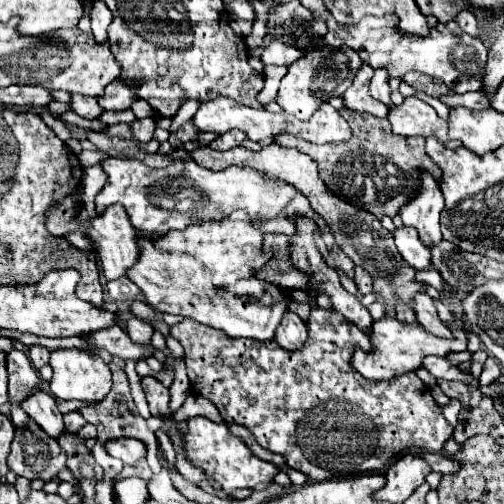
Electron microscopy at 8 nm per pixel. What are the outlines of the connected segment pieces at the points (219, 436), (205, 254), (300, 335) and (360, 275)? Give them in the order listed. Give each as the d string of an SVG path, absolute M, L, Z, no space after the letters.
M195 416L189 420L189 432L185 436L185 450L191 458L191 452L197 454L197 466L207 472L207 476L213 476L225 492L241 490L241 488L253 488L259 482L269 482L277 474L277 466L263 462L251 454L247 444L233 436L225 424L217 424L209 418Z
M233 212L223 220L209 220L201 224L191 224L185 230L171 230L161 238L155 238L155 246L159 250L179 250L185 254L195 256L201 260L205 268L211 270L213 286L227 286L239 278L251 276L257 268L261 268L269 258L271 252L263 254L263 234L255 230L245 212Z
M289 312L283 316L283 322L277 328L275 340L281 348L285 348L289 352L297 352L307 342L307 326L303 324L303 320L295 312Z
M357 266L353 280L355 280L355 284L357 284L357 288L359 288L361 294L369 294L369 292L373 290L373 280L371 280L371 276L367 274L365 268L359 268L359 266Z

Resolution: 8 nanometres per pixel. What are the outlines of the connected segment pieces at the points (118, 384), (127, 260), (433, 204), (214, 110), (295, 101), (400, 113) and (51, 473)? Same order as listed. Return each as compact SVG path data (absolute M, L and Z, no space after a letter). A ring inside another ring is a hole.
M109 364L109 366L111 366L111 372L113 372L113 388L111 388L111 392L109 392L101 402L91 404L91 406L83 406L83 408L79 408L77 412L79 412L87 422L91 422L91 424L97 428L101 442L107 442L107 440L111 440L111 438L137 438L137 440L145 442L145 444L147 444L147 462L149 462L149 466L151 466L151 468L155 470L155 474L157 474L157 470L161 470L161 466L159 466L159 462L157 462L157 438L155 438L155 434L147 428L145 418L137 412L137 408L135 408L135 404L133 404L133 398L131 398L131 394L129 394L129 382L127 382L127 376L125 376L123 368L119 368L117 364Z
M109 206L103 214L93 218L87 236L97 242L97 254L107 280L119 280L125 276L127 268L139 258L137 232L123 206Z
M419 172L419 190L411 202L405 202L399 216L405 226L413 226L425 246L433 246L441 240L439 214L443 210L443 194L435 178L427 172Z
M215 98L201 102L197 114L193 116L193 126L199 132L215 134L225 134L237 128L253 142L269 144L275 136L275 114L267 112L265 108L247 108L231 98Z
M315 46L311 52L307 52L301 60L291 64L287 68L287 74L281 80L279 92L275 102L287 112L297 116L299 120L309 120L323 102L329 102L333 96L341 96L353 76L357 74L361 66L361 58L355 54L355 50L349 48L327 48L327 46Z
M417 96L405 98L405 102L401 106L395 106L387 118L391 122L393 134L423 136L423 138L435 136L443 144L449 144L447 122L439 118L433 106L419 100Z
M29 418L27 426L15 432L9 468L17 476L49 482L65 468L65 452L59 448L55 438L39 430L39 426Z

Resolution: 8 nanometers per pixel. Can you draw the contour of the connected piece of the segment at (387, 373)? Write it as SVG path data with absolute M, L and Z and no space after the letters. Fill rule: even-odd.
M381 318L367 332L367 336L371 340L371 350L365 352L363 348L355 348L355 352L351 356L351 368L355 368L367 380L391 380L399 374L407 374L407 372L417 370L421 366L423 358L429 354L445 356L449 352L465 352L467 350L467 338L461 332L463 322L459 322L455 318L455 322L449 328L455 334L455 338L443 340L443 338L437 338L437 336L425 332L423 326L409 326L409 324L403 324L395 318Z

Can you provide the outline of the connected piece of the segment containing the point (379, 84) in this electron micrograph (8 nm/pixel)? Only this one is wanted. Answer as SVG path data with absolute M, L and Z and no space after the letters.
M375 70L375 76L371 78L369 90L371 90L371 96L373 96L375 100L379 100L379 102L383 102L387 108L391 108L391 106L393 106L393 104L391 104L391 98L389 98L391 88L389 88L387 80L389 80L387 70Z

